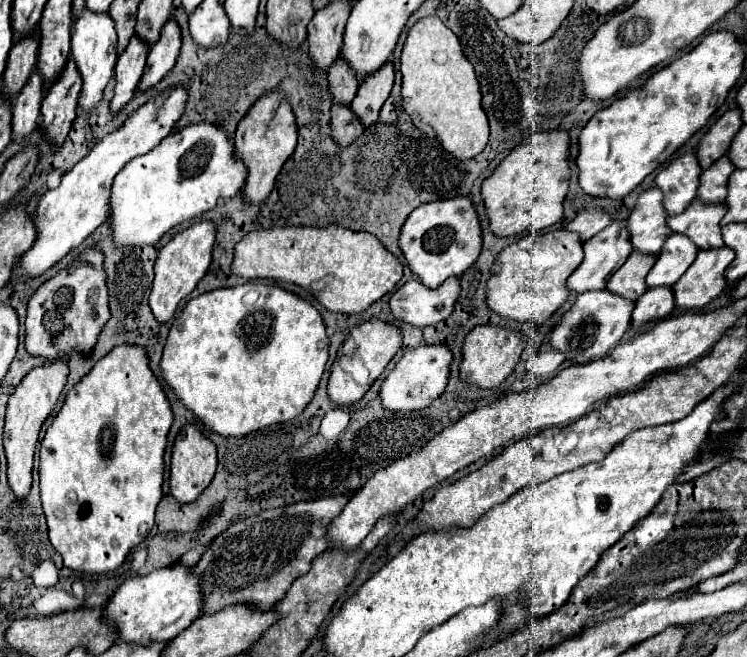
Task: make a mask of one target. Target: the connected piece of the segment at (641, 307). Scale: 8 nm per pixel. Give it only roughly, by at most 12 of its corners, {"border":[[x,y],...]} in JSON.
{"border":[[651,287],[637,301],[631,327],[641,331],[673,311],[671,287]]}

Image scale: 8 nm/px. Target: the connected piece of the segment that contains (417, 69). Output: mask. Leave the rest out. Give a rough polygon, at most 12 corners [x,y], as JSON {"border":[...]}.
{"border":[[439,17],[409,29],[403,107],[457,159],[485,149],[479,81]]}

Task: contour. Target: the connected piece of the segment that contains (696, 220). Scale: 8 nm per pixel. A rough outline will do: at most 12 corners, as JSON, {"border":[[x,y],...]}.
{"border":[[693,201],[667,219],[699,249],[723,247],[725,205]]}

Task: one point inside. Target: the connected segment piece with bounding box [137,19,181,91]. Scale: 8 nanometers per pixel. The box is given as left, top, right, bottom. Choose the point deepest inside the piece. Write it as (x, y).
(162, 57)

